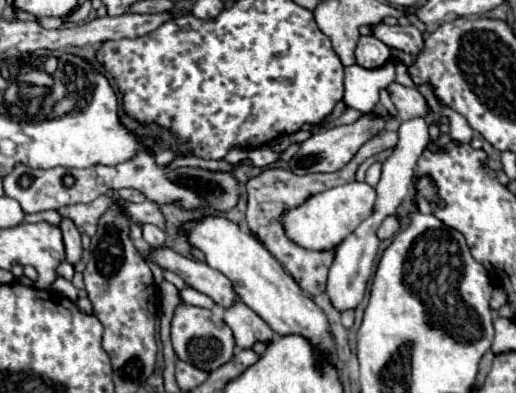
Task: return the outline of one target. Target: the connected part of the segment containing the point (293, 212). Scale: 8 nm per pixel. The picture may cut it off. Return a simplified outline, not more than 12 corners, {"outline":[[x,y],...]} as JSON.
{"outline":[[347,183],[283,211],[285,235],[327,251],[373,213],[375,189]]}

